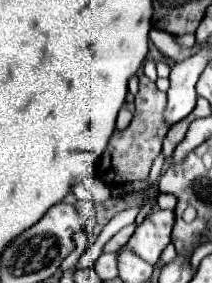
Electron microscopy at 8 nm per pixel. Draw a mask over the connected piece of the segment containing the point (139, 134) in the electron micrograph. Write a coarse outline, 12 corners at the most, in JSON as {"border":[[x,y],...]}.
{"border":[[139,78],[135,114],[101,156],[113,184],[145,180],[167,134],[167,96]]}

